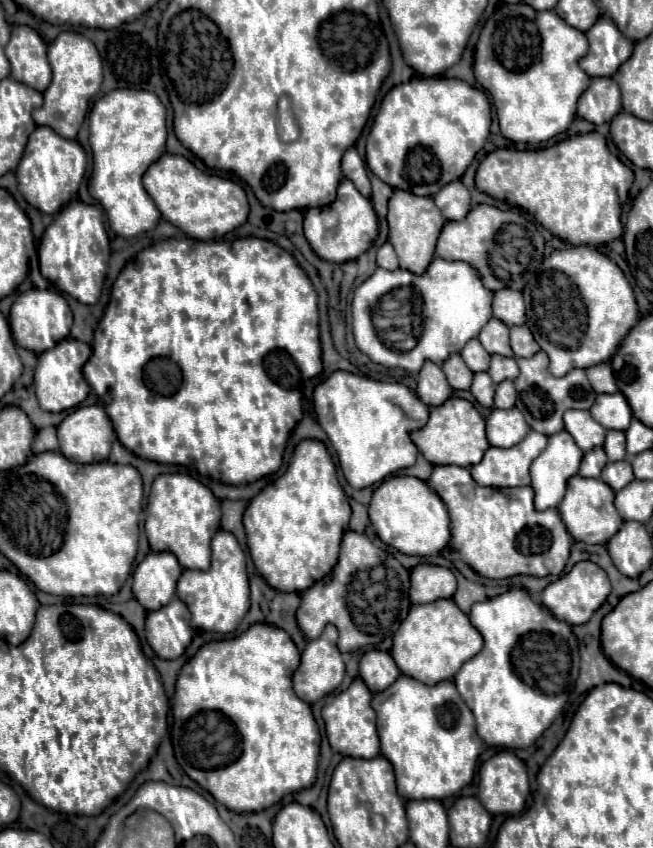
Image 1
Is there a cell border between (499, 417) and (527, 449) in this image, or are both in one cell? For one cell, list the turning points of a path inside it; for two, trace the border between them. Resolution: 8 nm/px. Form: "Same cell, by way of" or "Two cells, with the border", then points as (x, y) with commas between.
Two cells, with the border (490, 446), (502, 448), (513, 447), (513, 445), (517, 445), (517, 443), (520, 443), (529, 434), (530, 430)

